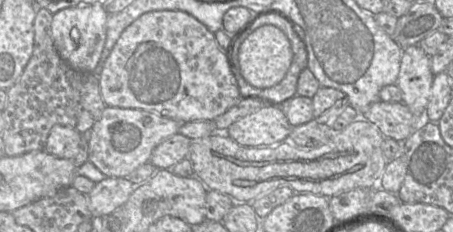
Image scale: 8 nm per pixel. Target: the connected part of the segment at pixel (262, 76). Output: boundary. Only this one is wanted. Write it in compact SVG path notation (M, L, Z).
M274 25L255 28L239 45L239 71L243 78L256 88L269 88L278 84L285 77L293 60L288 37Z

